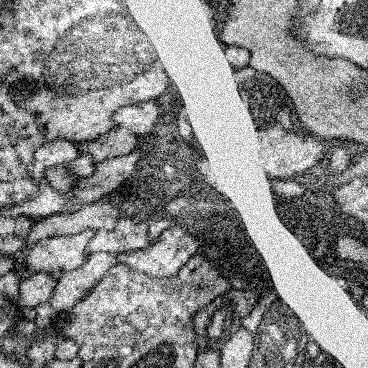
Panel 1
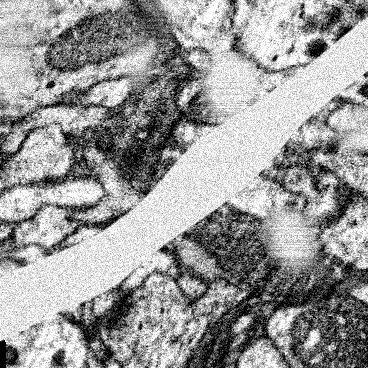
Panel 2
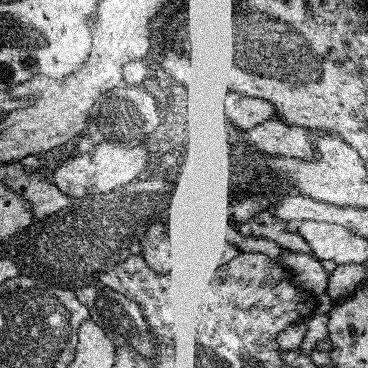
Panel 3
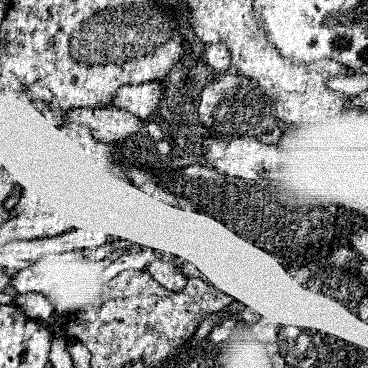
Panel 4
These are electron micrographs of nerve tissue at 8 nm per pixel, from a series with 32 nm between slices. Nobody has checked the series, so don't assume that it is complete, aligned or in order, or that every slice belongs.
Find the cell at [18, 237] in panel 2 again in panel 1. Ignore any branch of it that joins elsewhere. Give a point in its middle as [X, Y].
[61, 253]

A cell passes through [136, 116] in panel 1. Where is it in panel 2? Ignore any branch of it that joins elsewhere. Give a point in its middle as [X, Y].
[112, 94]

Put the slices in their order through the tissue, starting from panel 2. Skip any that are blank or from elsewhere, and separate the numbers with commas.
2, 4, 3, 1

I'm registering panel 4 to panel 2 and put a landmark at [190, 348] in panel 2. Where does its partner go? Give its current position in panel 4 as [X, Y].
[170, 339]

